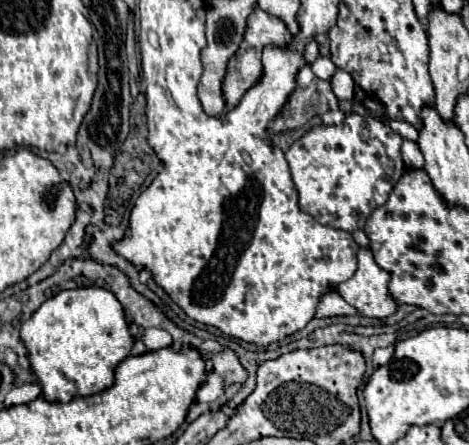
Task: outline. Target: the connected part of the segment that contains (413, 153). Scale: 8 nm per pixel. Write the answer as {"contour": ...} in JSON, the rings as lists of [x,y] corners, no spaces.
{"contour":[[[404,141],[402,145],[402,159],[406,163],[408,169],[422,169],[424,167],[424,157],[422,151],[418,149],[418,145],[414,141]]]}

